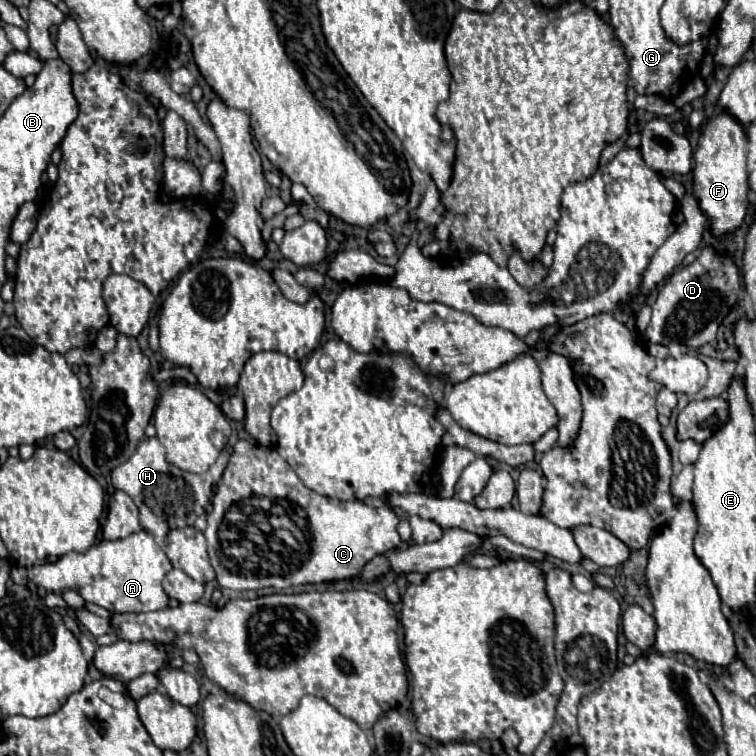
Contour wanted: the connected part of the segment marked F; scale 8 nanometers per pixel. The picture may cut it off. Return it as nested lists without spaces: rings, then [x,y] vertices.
[[[730,114],[714,116],[704,128],[694,152],[694,198],[708,220],[708,230],[714,238],[734,234],[748,214],[748,170],[746,170],[746,132]]]

